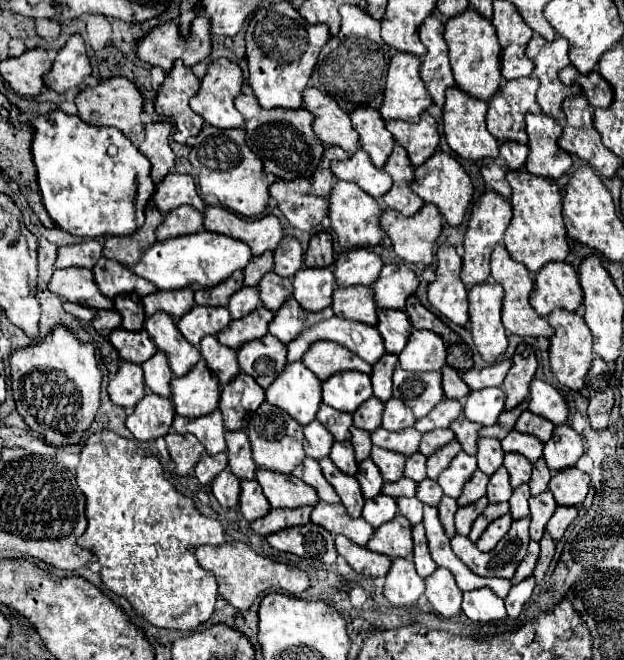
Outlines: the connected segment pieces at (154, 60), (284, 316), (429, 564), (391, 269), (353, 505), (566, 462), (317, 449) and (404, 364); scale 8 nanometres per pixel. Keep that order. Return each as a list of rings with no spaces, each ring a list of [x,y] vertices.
[[[167,20],[151,28],[151,32],[143,36],[143,40],[135,42],[135,54],[141,62],[159,66],[165,72],[169,72],[177,58],[181,58],[187,66],[203,60],[207,56],[207,48],[195,44],[189,38],[183,38],[179,34],[177,24]]]
[[[287,298],[285,304],[277,310],[273,322],[269,324],[269,332],[275,338],[279,338],[283,344],[289,344],[291,340],[295,340],[295,336],[299,336],[299,332],[303,332],[309,326],[315,326],[331,316],[333,316],[331,308],[325,308],[321,312],[307,312],[307,310],[299,308],[297,300]]]
[[[423,524],[413,526],[413,562],[417,566],[417,574],[421,578],[431,576],[431,572],[437,570],[437,564],[431,560],[429,548],[427,548],[427,540],[425,540],[425,530]]]
[[[387,264],[371,288],[379,308],[403,310],[407,298],[415,294],[417,286],[419,278],[407,264]]]
[[[329,458],[321,460],[319,464],[323,468],[325,478],[329,480],[329,484],[339,494],[339,498],[341,498],[343,506],[347,508],[347,512],[353,518],[359,518],[361,516],[361,510],[363,510],[363,504],[365,504],[365,498],[363,498],[363,492],[359,488],[359,482],[355,480],[355,476],[349,476],[349,474],[339,472],[339,468]]]
[[[569,424],[555,426],[551,440],[545,444],[543,458],[551,470],[563,470],[575,466],[583,454],[583,436]]]
[[[313,420],[311,424],[305,426],[305,454],[309,458],[321,460],[321,458],[329,456],[333,442],[335,442],[335,438],[319,420]]]
[[[413,330],[405,350],[399,354],[399,366],[411,372],[433,372],[445,366],[447,344],[431,330]]]

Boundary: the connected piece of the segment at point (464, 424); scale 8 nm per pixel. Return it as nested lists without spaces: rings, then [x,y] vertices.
[[[459,416],[457,420],[451,422],[449,428],[455,432],[455,438],[457,438],[457,442],[463,446],[463,450],[465,450],[467,454],[475,456],[475,454],[477,454],[477,440],[479,440],[477,432],[481,430],[481,424],[469,422],[467,418]]]

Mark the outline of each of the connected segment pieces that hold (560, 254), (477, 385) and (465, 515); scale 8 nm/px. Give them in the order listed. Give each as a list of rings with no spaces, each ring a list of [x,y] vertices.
[[[515,170],[507,172],[507,182],[513,188],[511,194],[511,206],[513,206],[513,218],[505,232],[505,248],[511,254],[513,260],[525,264],[531,272],[537,272],[547,262],[559,262],[565,260],[569,254],[567,244],[567,232],[563,224],[561,214],[561,192],[559,186],[553,180],[531,176],[527,170]]]
[[[501,360],[485,368],[473,368],[473,370],[463,372],[463,380],[467,382],[471,390],[481,390],[487,386],[501,386],[509,368],[511,368],[511,360]]]
[[[479,498],[477,502],[471,502],[467,506],[459,507],[455,514],[455,527],[457,534],[461,536],[469,536],[469,530],[471,530],[471,524],[477,520],[477,516],[483,514],[485,506],[487,506],[487,498]]]

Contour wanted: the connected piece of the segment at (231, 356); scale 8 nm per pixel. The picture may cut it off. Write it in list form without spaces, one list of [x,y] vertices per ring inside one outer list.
[[[205,336],[201,340],[201,356],[205,358],[207,366],[215,372],[219,382],[225,386],[239,374],[239,364],[237,364],[237,352],[229,346],[219,344],[215,336]]]

